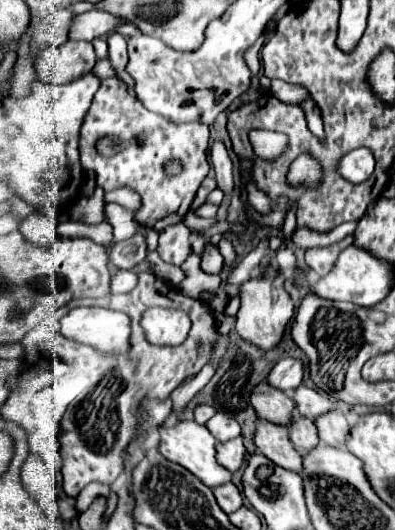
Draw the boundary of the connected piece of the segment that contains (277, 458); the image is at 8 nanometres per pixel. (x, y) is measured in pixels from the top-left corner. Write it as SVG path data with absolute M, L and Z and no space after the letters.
M260 420L256 434L254 434L254 444L274 464L300 472L302 458L296 454L296 450L292 450L286 426L280 426L280 424L274 424L268 420Z

